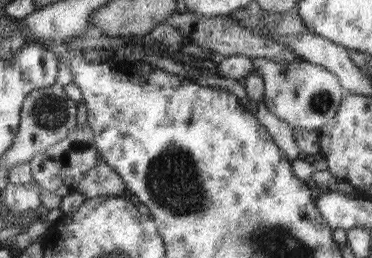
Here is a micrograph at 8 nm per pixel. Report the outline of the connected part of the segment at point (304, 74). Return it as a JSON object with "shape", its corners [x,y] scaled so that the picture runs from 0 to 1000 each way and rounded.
{"shape":[[[680,229],[685,279],[704,298],[712,353],[707,407],[782,492],[815,492],[858,508],[866,484],[887,469],[927,364],[917,322],[898,283],[852,248],[831,240],[742,240],[710,229]]]}

